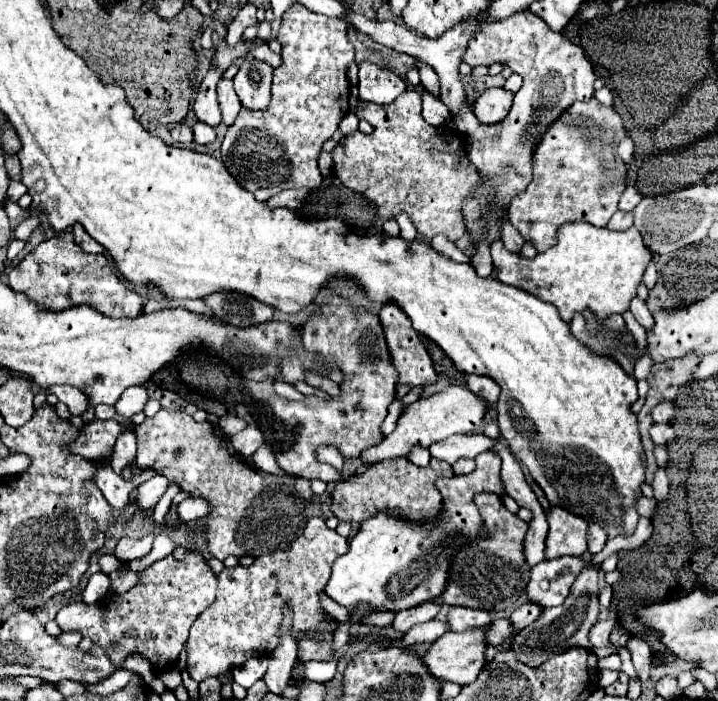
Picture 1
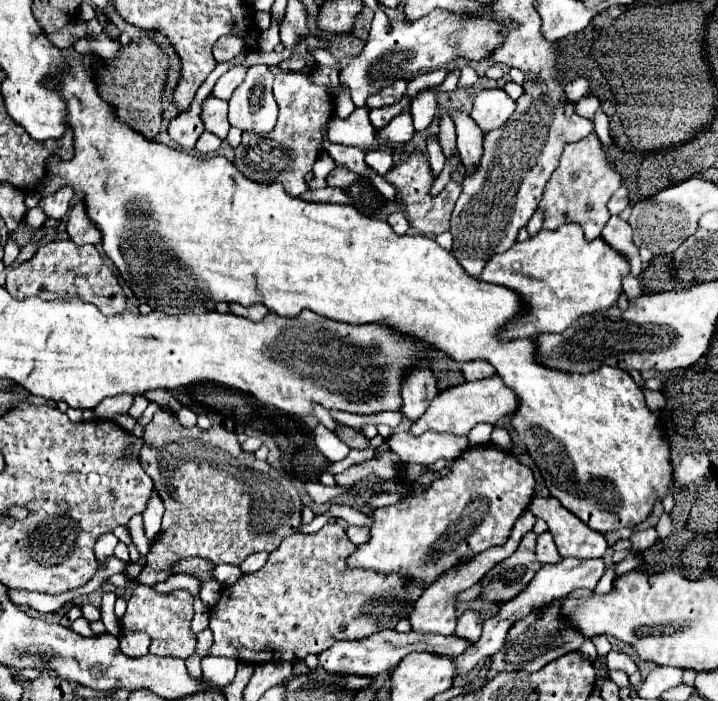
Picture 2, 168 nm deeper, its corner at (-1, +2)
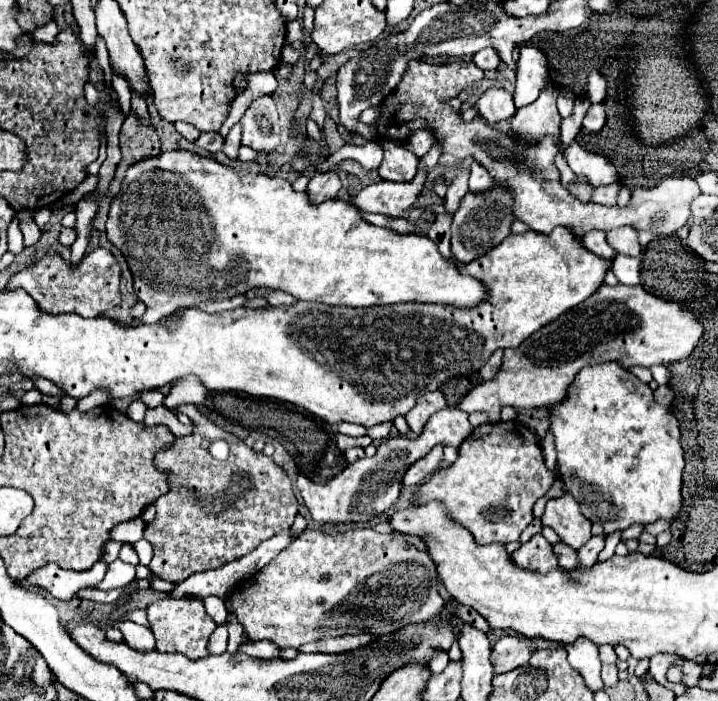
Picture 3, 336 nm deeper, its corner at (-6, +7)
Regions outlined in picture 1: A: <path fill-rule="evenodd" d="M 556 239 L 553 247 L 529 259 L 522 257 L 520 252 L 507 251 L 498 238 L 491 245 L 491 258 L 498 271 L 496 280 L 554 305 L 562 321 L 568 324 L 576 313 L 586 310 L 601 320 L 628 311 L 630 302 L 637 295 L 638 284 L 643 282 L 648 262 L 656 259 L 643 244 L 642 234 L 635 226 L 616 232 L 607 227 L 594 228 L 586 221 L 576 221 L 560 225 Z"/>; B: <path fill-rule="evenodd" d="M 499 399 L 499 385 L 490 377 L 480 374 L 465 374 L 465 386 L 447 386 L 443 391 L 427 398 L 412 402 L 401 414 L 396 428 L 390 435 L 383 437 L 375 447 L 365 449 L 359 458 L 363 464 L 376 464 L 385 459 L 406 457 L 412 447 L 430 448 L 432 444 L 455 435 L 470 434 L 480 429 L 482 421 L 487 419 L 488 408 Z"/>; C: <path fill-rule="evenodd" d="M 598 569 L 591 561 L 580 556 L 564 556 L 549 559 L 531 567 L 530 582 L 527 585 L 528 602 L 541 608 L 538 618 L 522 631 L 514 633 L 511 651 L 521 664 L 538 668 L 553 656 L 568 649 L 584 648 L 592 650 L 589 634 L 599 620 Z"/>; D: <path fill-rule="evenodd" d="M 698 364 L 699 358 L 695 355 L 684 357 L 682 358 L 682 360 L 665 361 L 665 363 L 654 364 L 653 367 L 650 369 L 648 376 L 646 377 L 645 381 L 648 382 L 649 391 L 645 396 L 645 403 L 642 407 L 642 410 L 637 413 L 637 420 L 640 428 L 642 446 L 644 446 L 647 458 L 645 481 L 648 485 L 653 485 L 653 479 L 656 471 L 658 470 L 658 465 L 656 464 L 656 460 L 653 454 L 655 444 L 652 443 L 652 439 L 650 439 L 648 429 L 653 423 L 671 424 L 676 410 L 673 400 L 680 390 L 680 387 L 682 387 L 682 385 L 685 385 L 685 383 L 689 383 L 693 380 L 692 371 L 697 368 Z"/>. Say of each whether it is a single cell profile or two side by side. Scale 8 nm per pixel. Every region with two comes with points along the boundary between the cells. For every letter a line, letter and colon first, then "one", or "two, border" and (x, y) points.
A: one
B: two, border (465, 386), (479, 394), (492, 404)
C: two, border (593, 565), (586, 566), (575, 577), (568, 594), (560, 604), (541, 609)
D: two, border (672, 401), (662, 400), (650, 412), (650, 418), (653, 422)

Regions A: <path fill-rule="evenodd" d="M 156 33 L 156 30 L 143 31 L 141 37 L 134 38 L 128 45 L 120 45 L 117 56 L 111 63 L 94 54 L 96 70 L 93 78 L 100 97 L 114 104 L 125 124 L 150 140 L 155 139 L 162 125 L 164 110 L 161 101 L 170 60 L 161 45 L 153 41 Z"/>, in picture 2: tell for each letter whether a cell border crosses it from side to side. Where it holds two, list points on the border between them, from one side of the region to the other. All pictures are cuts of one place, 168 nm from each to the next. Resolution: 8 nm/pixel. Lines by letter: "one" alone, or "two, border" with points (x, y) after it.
A: one

